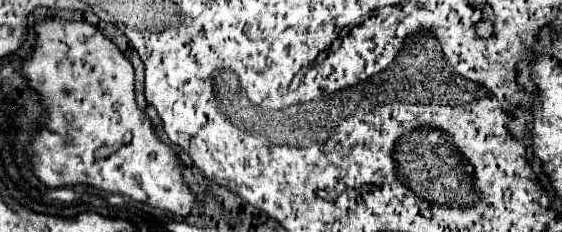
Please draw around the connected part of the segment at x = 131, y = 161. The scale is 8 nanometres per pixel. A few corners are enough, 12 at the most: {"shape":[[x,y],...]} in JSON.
{"shape":[[39,22],[23,72],[49,108],[51,188],[187,216],[133,66],[87,22]]}

